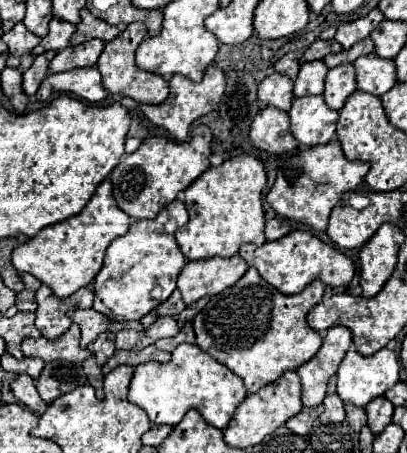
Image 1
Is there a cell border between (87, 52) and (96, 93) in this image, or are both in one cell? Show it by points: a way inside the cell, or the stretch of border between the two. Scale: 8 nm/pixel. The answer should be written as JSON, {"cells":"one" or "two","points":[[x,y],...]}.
{"cells":"two","points":[[47,74],[61,73],[64,71],[71,71],[77,68],[96,66]]}

